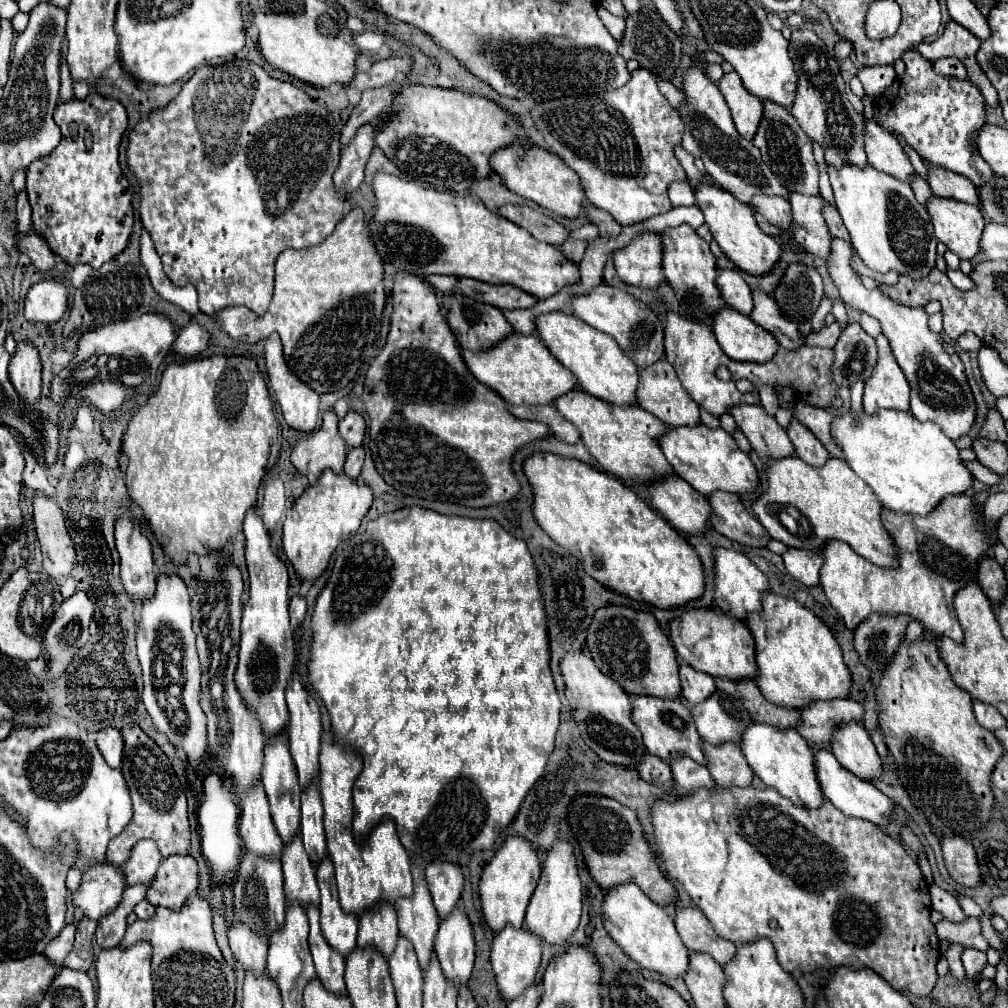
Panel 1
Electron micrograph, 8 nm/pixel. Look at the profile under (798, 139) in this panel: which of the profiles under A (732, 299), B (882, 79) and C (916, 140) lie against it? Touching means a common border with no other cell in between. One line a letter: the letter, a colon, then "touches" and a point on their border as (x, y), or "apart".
A: apart
B: apart
C: apart

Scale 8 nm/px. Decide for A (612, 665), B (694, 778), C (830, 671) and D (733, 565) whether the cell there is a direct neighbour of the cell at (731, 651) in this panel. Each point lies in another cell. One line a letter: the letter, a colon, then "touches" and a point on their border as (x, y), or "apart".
A: touches (672, 645)
B: apart
C: touches (754, 646)
D: touches (728, 613)

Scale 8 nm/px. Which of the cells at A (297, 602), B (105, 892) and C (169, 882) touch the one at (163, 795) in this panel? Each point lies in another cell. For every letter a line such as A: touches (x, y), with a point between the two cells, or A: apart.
A: apart
B: touches (112, 864)
C: touches (175, 854)

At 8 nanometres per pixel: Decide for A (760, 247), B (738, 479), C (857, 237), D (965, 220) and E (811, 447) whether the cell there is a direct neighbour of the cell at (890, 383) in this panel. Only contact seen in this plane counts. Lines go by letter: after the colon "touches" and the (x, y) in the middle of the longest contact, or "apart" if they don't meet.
A: apart
B: apart
C: apart
D: apart
E: apart

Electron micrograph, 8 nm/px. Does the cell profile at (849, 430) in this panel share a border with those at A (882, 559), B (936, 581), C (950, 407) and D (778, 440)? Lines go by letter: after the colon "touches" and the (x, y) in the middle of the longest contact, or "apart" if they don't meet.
A: touches (863, 481)
B: touches (922, 515)
C: touches (934, 423)
D: apart

